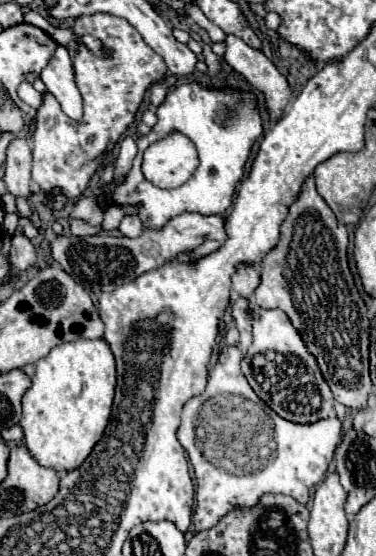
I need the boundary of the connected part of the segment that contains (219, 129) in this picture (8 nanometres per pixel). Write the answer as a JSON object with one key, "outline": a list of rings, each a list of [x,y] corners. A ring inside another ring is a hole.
{"outline":[[[188,83],[174,87],[164,103],[158,107],[158,123],[152,131],[138,141],[138,155],[132,161],[132,171],[126,173],[122,183],[112,181],[106,189],[110,204],[142,205],[138,217],[144,227],[166,225],[172,217],[180,213],[200,213],[200,215],[224,215],[232,205],[232,195],[244,175],[244,163],[250,155],[254,141],[262,135],[262,117],[256,109],[256,97],[242,91],[216,91],[206,89],[198,83]],[[180,131],[186,135],[200,157],[200,165],[194,175],[176,189],[160,189],[146,181],[140,171],[142,153],[148,145],[164,139],[166,135]]]}

